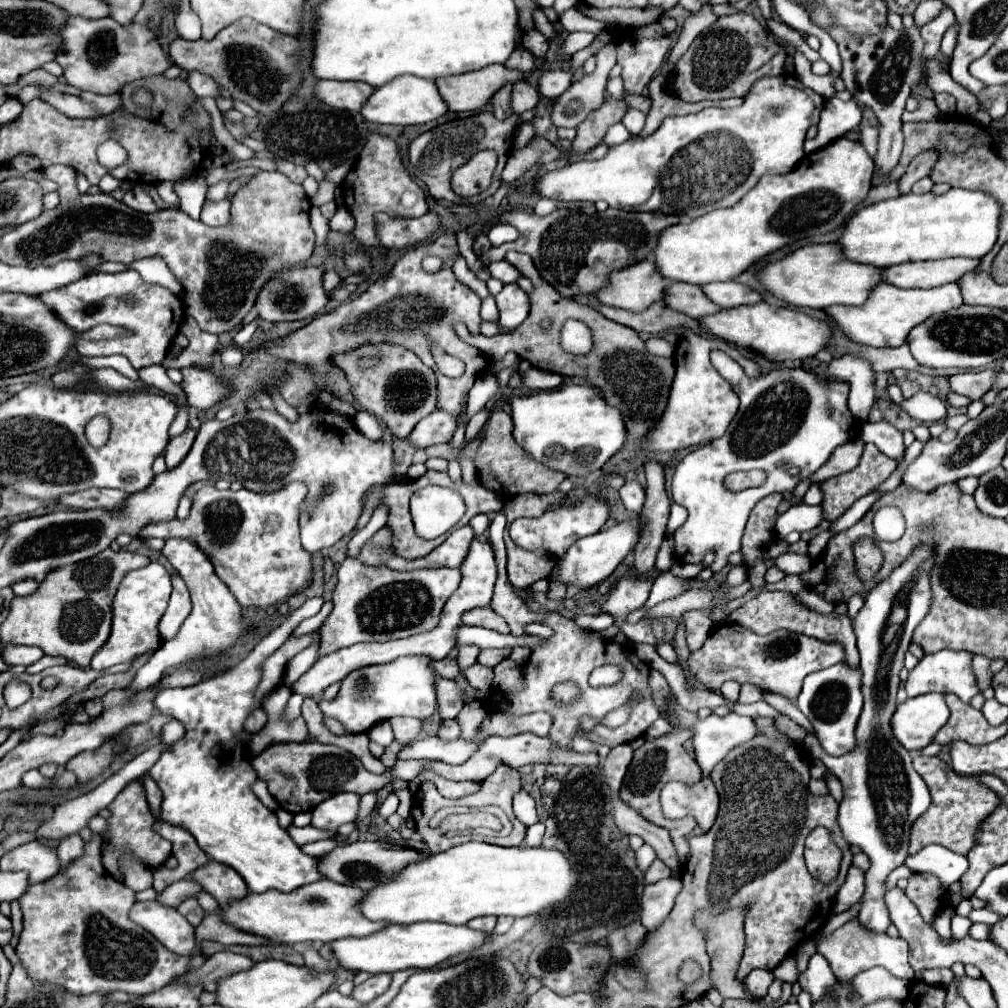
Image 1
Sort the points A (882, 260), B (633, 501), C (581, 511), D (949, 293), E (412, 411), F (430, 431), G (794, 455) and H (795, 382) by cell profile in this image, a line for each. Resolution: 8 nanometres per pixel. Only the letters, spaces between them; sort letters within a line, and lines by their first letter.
A
B
C
D
E
F
G H

